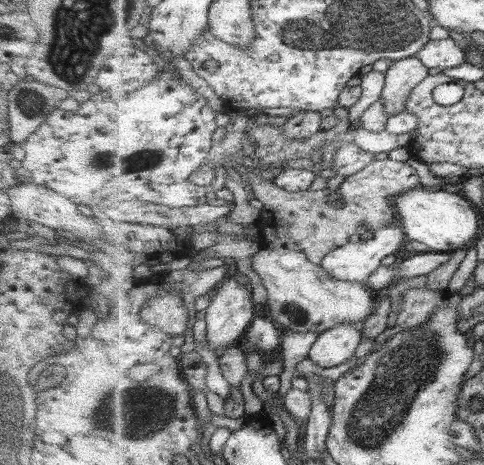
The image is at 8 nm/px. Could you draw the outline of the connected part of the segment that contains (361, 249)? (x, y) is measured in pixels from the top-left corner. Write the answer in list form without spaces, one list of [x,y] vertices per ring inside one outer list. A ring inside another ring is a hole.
[[[396,216],[396,220],[390,222],[389,226],[382,226],[374,232],[371,239],[359,240],[357,243],[349,243],[347,246],[339,246],[335,250],[327,253],[323,259],[323,269],[327,271],[333,278],[347,282],[361,282],[366,284],[370,280],[370,276],[378,272],[381,262],[401,248],[401,245],[409,240],[404,232],[400,217]]]

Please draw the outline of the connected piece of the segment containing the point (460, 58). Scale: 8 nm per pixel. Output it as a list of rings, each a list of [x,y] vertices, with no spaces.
[[[447,37],[441,40],[430,40],[416,57],[429,69],[445,70],[466,64],[467,50],[463,50],[455,40]]]

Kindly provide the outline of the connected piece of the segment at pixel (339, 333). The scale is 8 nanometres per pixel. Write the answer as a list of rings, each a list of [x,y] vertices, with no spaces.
[[[359,323],[340,324],[319,335],[317,342],[311,347],[308,358],[323,368],[342,365],[355,356],[363,339]]]

